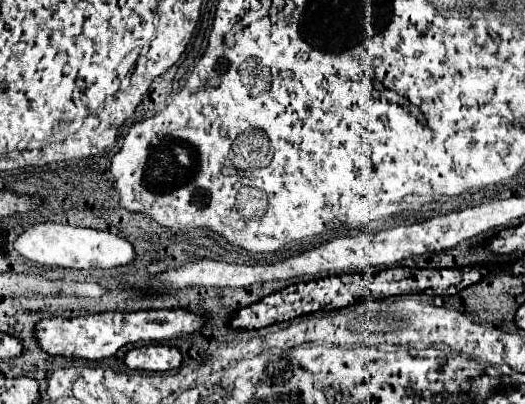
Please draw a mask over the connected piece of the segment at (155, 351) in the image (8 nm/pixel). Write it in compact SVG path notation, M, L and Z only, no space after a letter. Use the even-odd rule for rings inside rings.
M143 345L127 353L125 365L141 371L171 371L181 365L181 351L171 345Z

